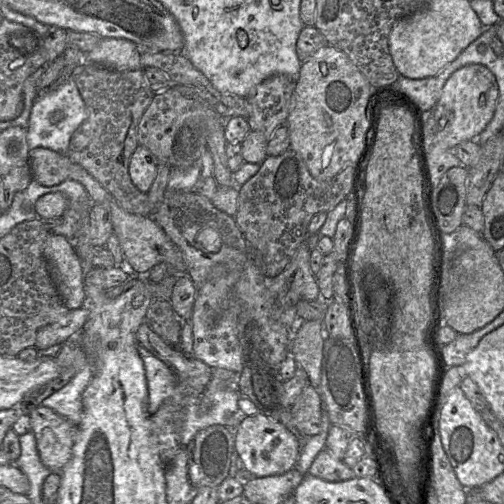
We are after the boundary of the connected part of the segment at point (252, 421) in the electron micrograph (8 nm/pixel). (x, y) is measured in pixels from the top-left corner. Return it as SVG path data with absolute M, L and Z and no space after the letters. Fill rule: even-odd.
M262 413L243 416L234 432L235 450L245 470L255 478L281 475L294 468L300 456L299 439L283 424Z

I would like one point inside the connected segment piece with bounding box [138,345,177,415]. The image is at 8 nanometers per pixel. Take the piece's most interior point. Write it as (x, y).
(161, 380)

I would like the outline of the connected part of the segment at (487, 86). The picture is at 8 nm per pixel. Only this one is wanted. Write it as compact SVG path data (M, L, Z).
M469 64L456 70L446 81L441 96L431 110L431 116L425 127L425 149L440 147L451 150L457 144L472 140L479 135L493 117L498 99L498 84L494 74L482 64Z

